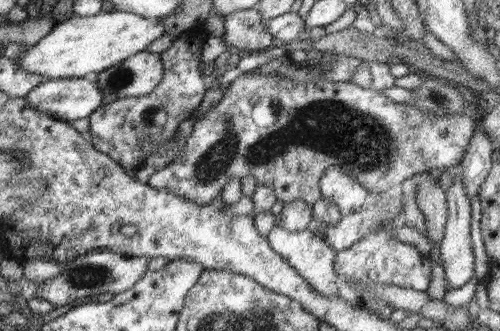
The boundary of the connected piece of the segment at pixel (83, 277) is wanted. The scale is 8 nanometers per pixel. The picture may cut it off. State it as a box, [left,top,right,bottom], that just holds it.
[36,250,150,307]

